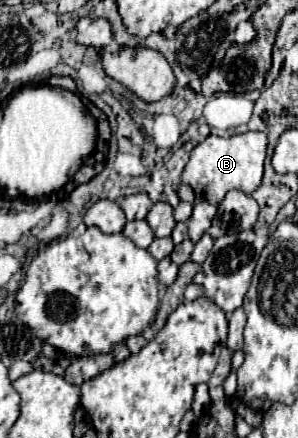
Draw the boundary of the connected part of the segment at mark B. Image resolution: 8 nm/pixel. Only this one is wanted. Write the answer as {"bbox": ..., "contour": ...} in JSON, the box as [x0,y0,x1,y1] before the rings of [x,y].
{"bbox":[181,131,267,205],"contour":[[[247,131],[243,135],[233,137],[217,137],[209,135],[201,143],[197,143],[191,151],[191,159],[183,169],[181,181],[191,185],[197,199],[207,199],[209,203],[219,205],[227,191],[239,189],[247,195],[259,187],[263,177],[263,161],[267,149],[267,135],[263,131]]]}

